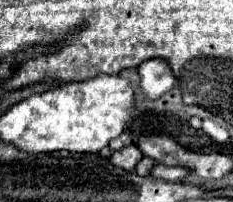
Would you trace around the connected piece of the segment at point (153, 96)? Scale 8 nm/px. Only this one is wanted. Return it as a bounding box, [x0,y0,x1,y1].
[139,58,175,100]

